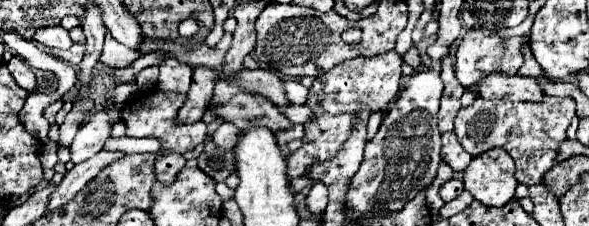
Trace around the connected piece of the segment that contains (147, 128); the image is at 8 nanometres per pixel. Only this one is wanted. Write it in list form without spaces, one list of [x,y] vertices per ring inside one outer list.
[[[149,88],[149,90],[137,90],[131,94],[131,98],[123,104],[121,110],[121,120],[127,126],[127,136],[133,138],[159,138],[165,144],[165,154],[169,152],[179,152],[185,154],[193,150],[197,144],[201,144],[207,138],[207,124],[197,122],[197,124],[177,124],[177,106],[183,106],[185,94],[169,94],[165,90]]]

